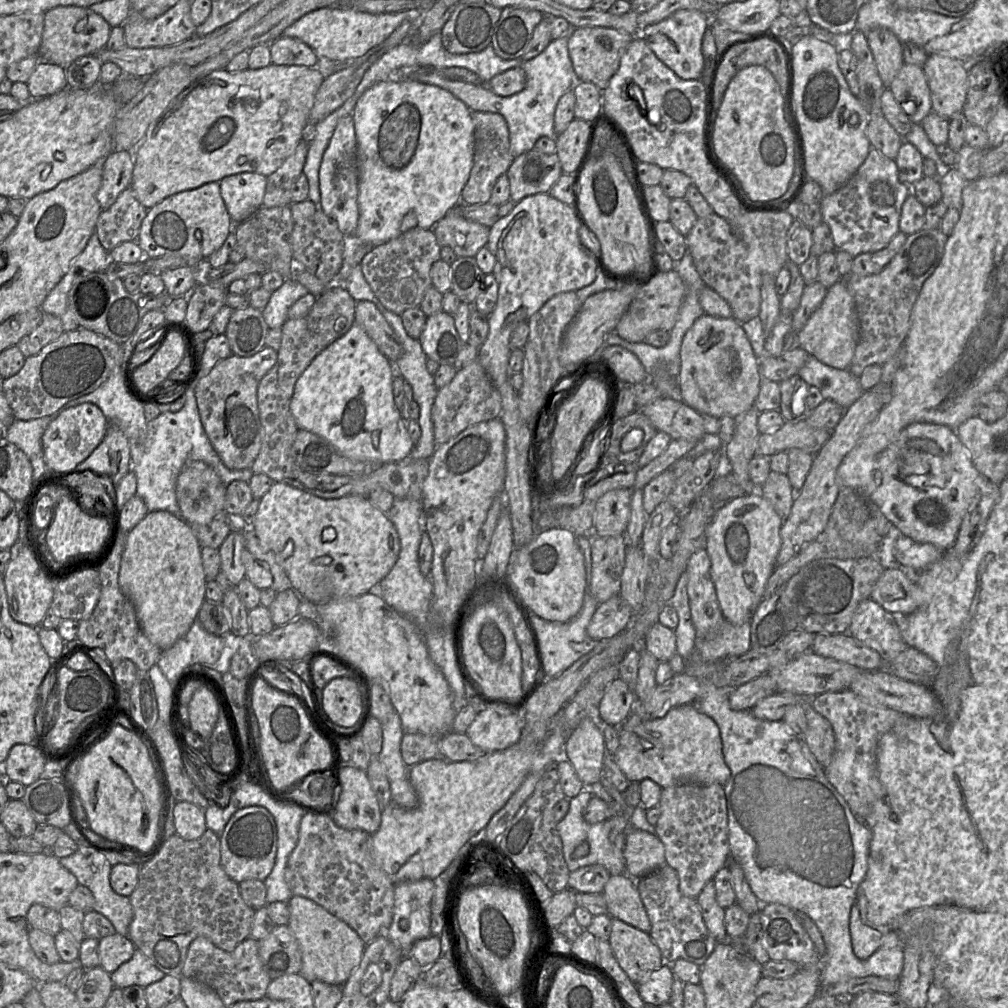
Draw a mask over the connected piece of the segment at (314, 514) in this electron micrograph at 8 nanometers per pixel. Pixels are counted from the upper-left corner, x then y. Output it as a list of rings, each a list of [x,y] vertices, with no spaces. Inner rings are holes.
[[[274,482],[259,499],[252,531],[258,538],[262,551],[274,555],[276,563],[289,578],[292,589],[301,599],[315,605],[331,599],[353,598],[368,593],[391,571],[400,552],[400,540],[393,523],[367,497],[348,495],[338,499],[322,499],[280,482]],[[287,541],[293,542],[294,549],[288,558],[283,559],[281,552]]]

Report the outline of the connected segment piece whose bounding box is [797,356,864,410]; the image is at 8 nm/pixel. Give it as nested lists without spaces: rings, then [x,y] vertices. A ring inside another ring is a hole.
[[[809,356],[797,375],[809,386],[818,388],[824,399],[830,399],[844,410],[850,407],[864,392],[859,377],[848,369],[827,366]]]

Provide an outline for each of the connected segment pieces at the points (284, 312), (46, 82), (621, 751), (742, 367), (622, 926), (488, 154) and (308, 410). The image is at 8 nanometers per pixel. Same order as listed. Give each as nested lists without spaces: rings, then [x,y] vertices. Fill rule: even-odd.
[[[291,278],[274,292],[262,310],[262,316],[269,329],[281,329],[284,322],[288,319],[289,308],[301,297],[308,294],[308,289],[297,280]]]
[[[39,61],[27,86],[34,99],[56,94],[68,87],[66,69],[57,64]]]
[[[694,705],[677,706],[670,709],[662,718],[657,719],[643,720],[636,716],[628,716],[619,727],[619,747],[613,759],[629,782],[651,779],[661,788],[680,784],[724,786],[731,775],[723,758],[718,726]]]
[[[707,314],[695,321],[680,349],[679,387],[684,403],[717,419],[736,418],[754,408],[762,382],[758,358],[741,323]]]
[[[617,918],[611,919],[608,943],[620,967],[635,984],[643,982],[664,963],[661,952],[649,933]]]
[[[472,111],[475,125],[474,160],[470,177],[461,193],[461,204],[484,204],[489,202],[493,187],[498,178],[506,174],[514,161],[510,152],[510,135],[506,119],[498,113]]]
[[[356,322],[343,336],[321,351],[295,383],[290,412],[299,429],[328,440],[337,451],[352,460],[384,464],[400,462],[410,456],[414,444],[393,399],[394,364]]]

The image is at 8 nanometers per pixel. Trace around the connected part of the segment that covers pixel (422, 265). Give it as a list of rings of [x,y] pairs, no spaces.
[[[414,228],[386,243],[375,246],[362,259],[362,273],[376,298],[385,309],[397,315],[405,310],[419,307],[425,291],[432,286],[430,269],[434,262],[441,259],[441,246],[438,244],[433,229]]]

